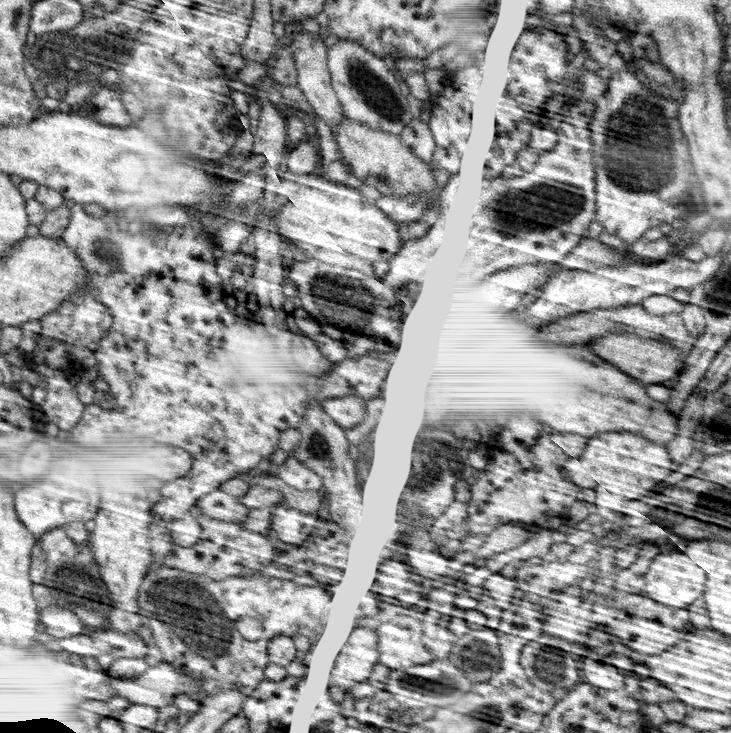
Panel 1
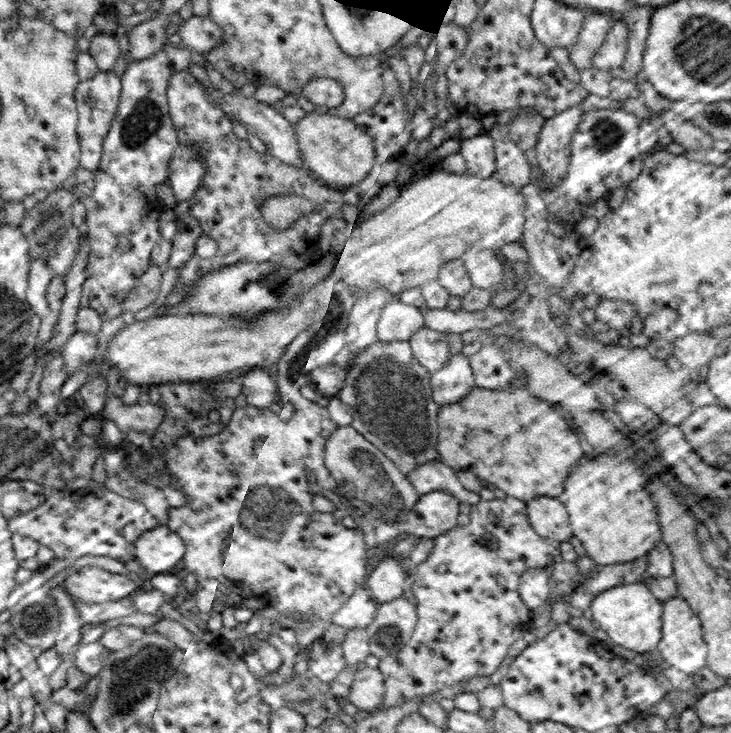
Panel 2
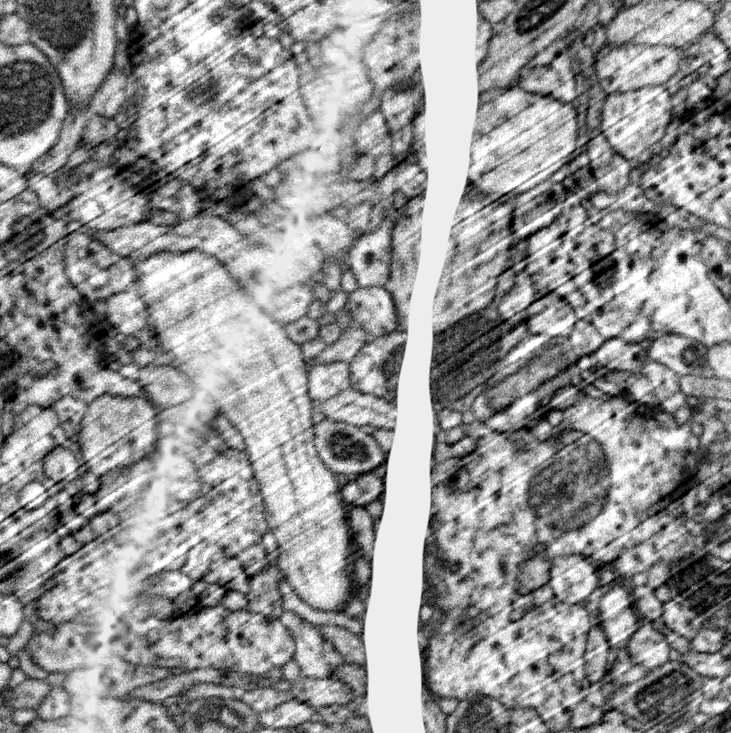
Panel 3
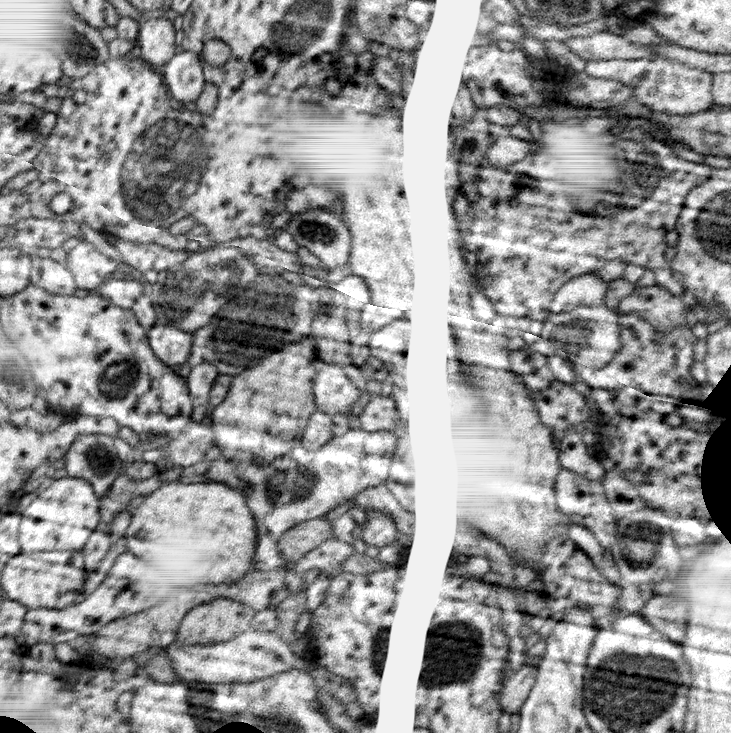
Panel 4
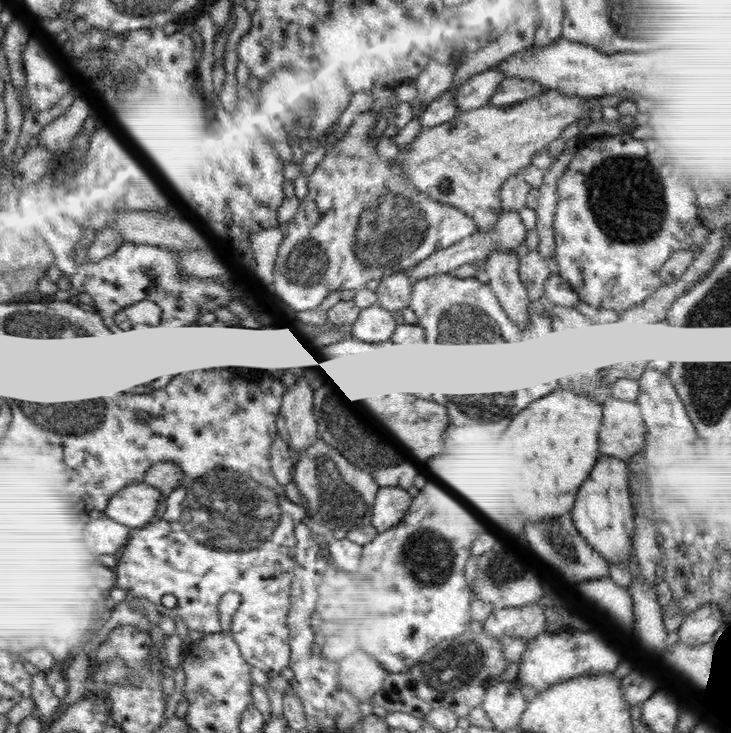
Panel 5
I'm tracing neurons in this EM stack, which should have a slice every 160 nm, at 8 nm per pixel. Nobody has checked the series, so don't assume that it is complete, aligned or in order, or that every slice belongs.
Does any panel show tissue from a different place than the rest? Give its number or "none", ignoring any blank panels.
none

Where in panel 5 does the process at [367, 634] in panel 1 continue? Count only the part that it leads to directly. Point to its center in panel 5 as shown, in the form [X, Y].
[361, 676]

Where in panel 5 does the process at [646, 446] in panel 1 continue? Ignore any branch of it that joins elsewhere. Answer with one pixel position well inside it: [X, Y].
[548, 450]

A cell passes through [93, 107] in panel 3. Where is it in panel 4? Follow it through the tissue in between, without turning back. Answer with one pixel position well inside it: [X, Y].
[514, 693]

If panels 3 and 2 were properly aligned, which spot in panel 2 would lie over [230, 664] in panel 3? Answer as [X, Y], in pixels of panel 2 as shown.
[95, 256]

